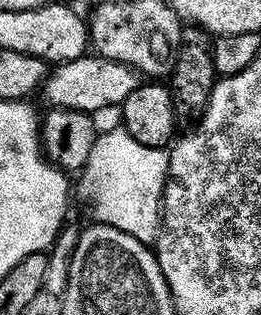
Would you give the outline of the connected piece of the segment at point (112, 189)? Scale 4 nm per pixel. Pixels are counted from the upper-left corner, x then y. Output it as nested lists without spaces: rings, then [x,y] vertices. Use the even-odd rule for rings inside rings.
[[[122,125],[112,131],[96,134],[93,153],[83,166],[79,191],[91,202],[91,219],[97,223],[113,225],[129,237],[151,245],[159,235],[159,220],[163,210],[163,187],[168,181],[171,156],[162,147],[141,145],[133,141]]]

